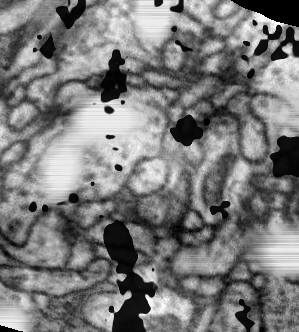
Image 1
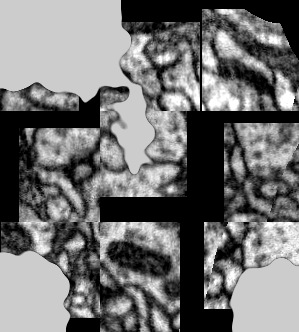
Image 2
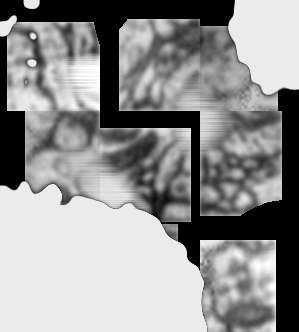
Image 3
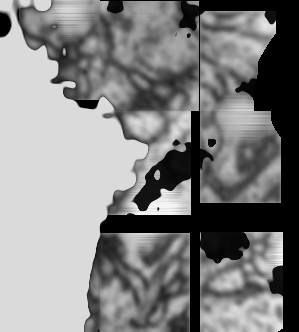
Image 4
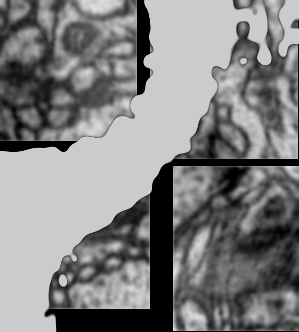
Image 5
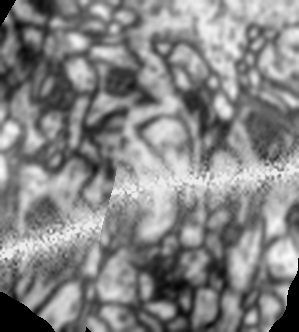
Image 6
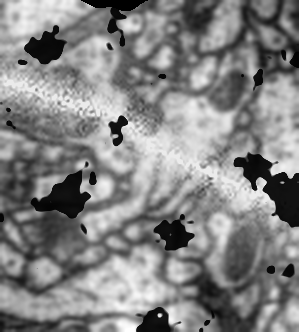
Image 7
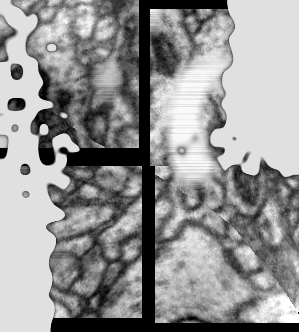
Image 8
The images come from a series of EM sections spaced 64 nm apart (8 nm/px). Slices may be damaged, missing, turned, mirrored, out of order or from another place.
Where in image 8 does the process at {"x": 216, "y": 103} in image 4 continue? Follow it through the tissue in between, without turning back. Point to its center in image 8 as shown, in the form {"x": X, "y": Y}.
{"x": 131, "y": 248}

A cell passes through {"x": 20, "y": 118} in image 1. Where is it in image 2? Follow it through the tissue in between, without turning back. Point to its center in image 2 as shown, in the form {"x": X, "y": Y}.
{"x": 162, "y": 60}

